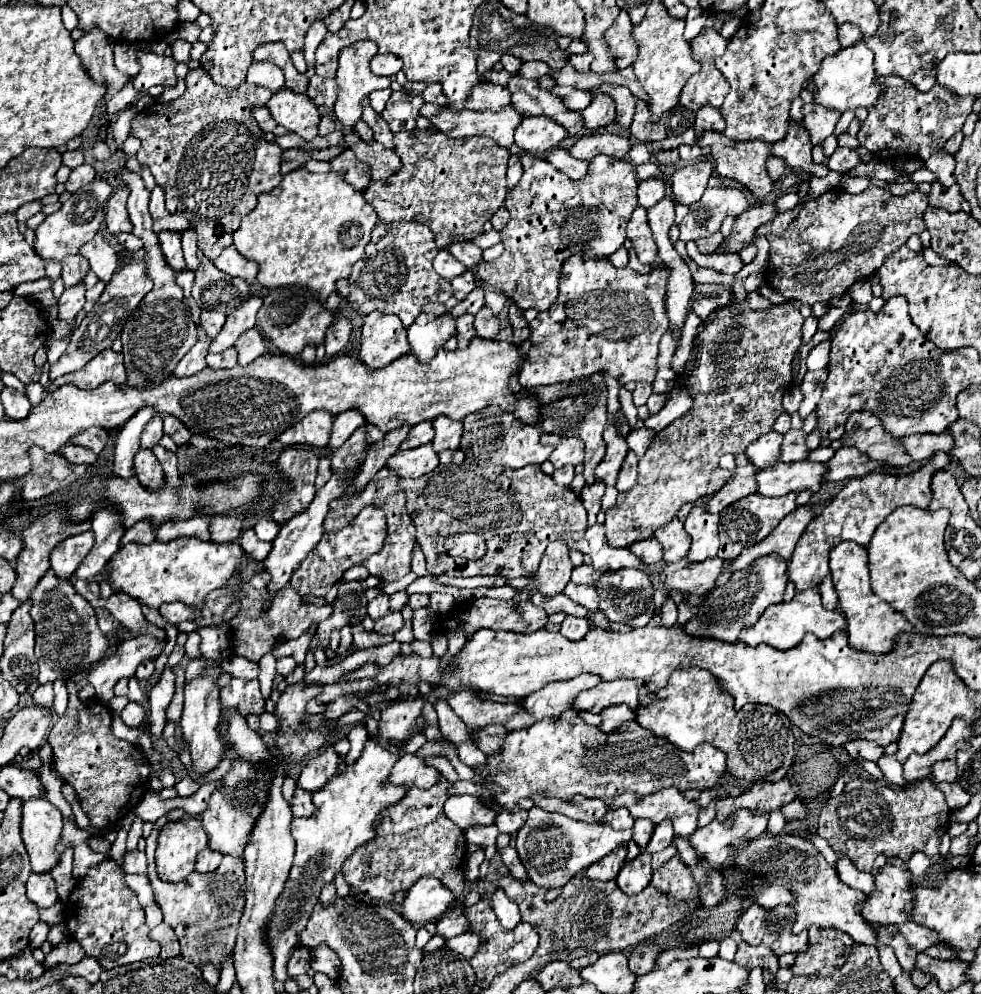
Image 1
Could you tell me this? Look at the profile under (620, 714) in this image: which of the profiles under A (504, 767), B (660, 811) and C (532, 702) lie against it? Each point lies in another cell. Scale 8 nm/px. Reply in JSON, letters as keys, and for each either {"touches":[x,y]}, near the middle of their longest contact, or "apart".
{"A":{"touches":[617,728]},"B":"apart","C":"apart"}

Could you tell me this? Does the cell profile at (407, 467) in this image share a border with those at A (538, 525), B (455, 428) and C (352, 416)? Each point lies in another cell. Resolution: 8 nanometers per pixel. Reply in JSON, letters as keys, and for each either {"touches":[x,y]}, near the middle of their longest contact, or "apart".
{"A":{"touches":[421,476]},"B":{"touches":[433,448]},"C":"apart"}

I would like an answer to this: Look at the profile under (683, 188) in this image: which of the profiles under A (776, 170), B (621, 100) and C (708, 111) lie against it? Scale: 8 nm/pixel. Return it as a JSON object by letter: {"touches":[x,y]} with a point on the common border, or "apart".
{"A":"apart","B":"apart","C":"apart"}

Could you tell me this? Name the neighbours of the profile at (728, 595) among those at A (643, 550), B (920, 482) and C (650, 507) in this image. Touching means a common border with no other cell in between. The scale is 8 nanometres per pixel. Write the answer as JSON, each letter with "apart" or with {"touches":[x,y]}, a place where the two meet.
{"A":"apart","B":{"touches":[786,572]},"C":"apart"}

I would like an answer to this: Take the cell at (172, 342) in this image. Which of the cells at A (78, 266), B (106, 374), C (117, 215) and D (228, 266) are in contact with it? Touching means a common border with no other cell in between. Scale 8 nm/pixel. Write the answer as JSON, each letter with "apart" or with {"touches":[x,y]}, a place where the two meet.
{"A":"apart","B":{"touches":[124,367]},"C":{"touches":[126,207]},"D":"apart"}

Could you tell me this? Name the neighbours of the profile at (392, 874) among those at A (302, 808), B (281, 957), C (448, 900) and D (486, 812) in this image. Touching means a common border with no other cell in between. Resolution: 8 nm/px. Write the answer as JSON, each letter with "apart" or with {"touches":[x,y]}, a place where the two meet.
{"A":"apart","B":{"touches":[374,830]},"C":{"touches":[434,878]},"D":{"touches":[449,817]}}

